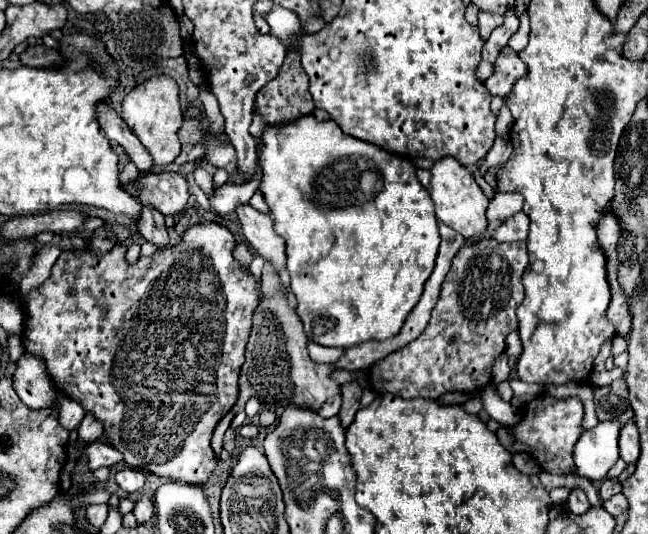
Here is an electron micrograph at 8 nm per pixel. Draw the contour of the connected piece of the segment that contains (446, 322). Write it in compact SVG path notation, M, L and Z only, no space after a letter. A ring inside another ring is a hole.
M481 240L477 244L465 244L453 258L451 270L443 280L441 296L431 312L431 320L419 338L389 354L385 360L369 368L371 388L375 394L393 394L399 398L429 398L437 400L445 392L479 392L491 382L491 366L495 358L505 350L505 338L511 330L517 330L517 306L523 302L525 290L521 276L527 270L527 244L521 242L497 242Z

